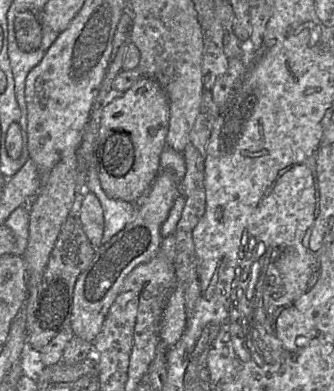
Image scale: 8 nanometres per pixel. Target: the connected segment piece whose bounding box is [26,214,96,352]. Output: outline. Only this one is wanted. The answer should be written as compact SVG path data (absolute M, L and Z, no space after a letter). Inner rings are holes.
M70 214L63 223L43 274L33 316L27 316L29 345L41 351L63 330L70 330L73 292L78 276L92 260L96 249L83 231L77 214Z

